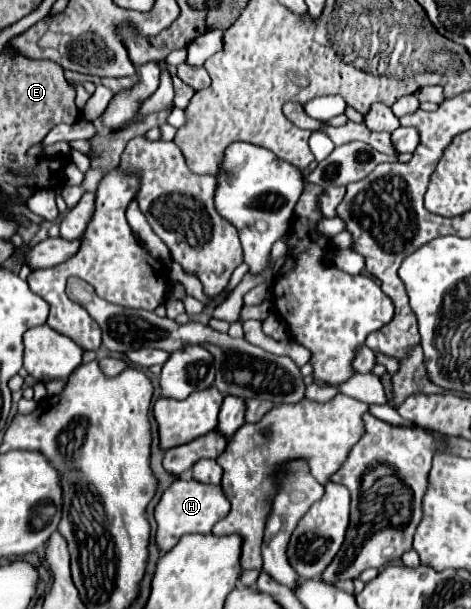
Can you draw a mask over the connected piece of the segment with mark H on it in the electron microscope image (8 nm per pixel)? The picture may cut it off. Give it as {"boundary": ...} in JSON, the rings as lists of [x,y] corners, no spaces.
{"boundary":[[[176,479],[162,495],[154,515],[158,523],[156,531],[156,543],[160,551],[170,551],[178,539],[186,533],[210,533],[212,527],[224,519],[230,511],[230,501],[226,499],[224,491],[220,485],[208,485],[208,483],[198,483],[196,479]]]}

